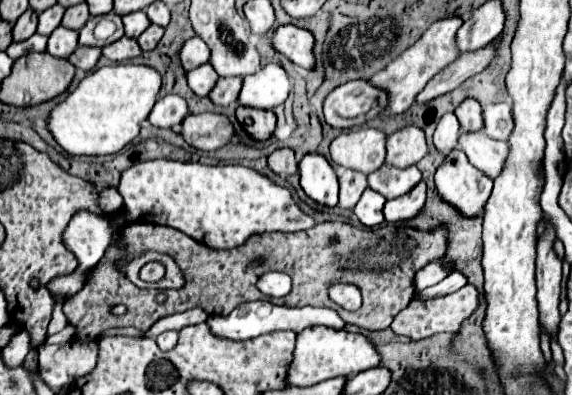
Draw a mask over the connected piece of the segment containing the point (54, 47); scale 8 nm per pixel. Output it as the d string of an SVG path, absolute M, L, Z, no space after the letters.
M56 27L48 37L48 53L54 57L70 57L70 53L78 47L78 31Z

